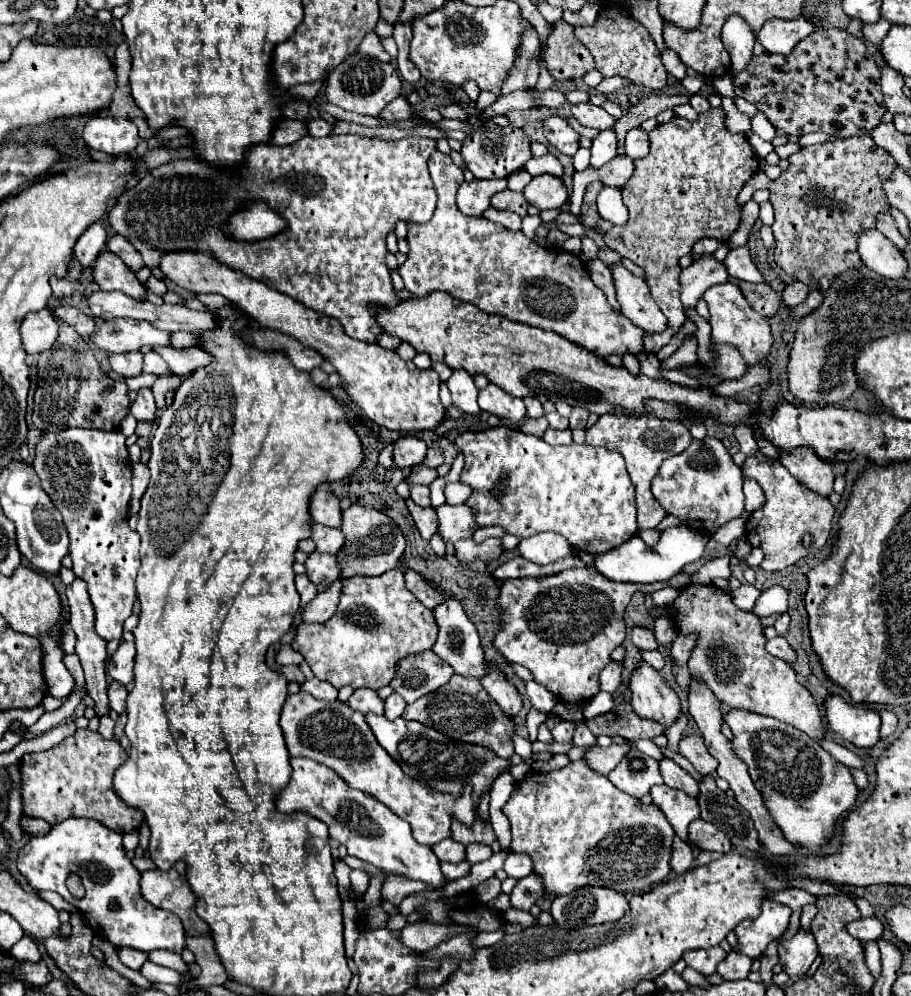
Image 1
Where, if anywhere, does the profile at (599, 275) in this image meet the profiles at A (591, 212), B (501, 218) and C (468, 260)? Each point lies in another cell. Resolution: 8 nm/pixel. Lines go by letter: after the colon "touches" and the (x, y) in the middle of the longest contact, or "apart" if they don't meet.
A: apart
B: apart
C: touches (601, 290)

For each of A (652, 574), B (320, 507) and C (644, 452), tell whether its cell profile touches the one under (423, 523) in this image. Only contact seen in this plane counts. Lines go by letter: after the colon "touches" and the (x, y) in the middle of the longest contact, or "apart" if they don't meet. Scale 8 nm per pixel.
A: apart
B: apart
C: apart

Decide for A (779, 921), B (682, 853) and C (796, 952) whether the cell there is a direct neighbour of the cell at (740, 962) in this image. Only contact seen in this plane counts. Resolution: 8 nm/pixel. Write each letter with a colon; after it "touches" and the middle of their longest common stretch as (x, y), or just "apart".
A: touches (744, 953)
B: apart
C: apart

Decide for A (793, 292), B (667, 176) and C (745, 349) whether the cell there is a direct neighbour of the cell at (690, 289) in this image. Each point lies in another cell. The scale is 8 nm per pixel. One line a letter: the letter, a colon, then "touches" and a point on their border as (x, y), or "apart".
A: apart
B: touches (679, 289)
C: touches (713, 285)

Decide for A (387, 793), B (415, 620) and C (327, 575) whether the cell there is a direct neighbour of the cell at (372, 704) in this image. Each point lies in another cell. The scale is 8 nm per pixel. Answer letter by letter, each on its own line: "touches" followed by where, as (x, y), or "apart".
A: touches (355, 710)
B: touches (366, 687)
C: apart

